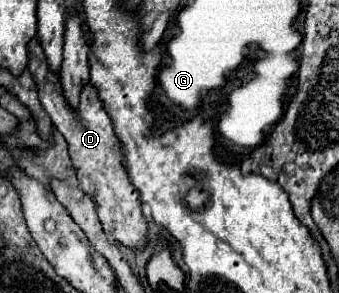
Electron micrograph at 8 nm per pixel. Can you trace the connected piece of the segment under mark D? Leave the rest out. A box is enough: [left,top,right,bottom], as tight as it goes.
[27,37,147,249]

